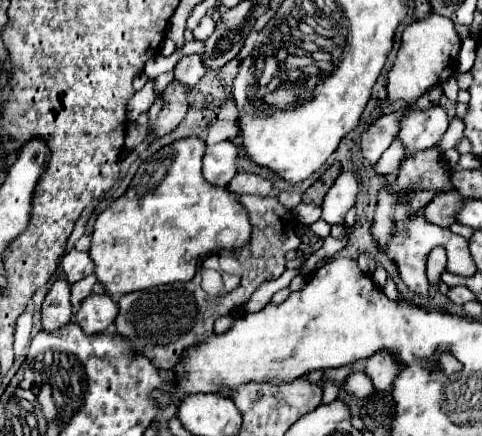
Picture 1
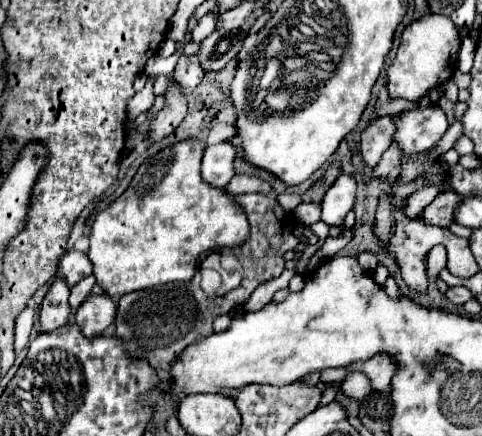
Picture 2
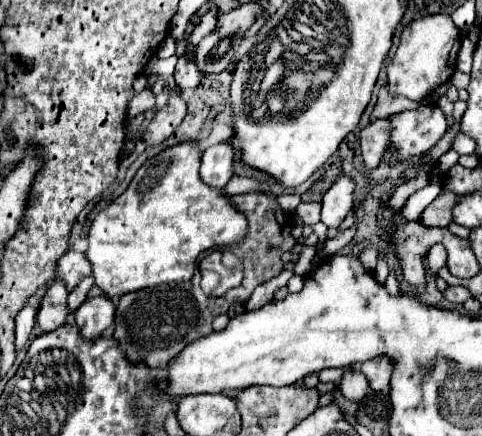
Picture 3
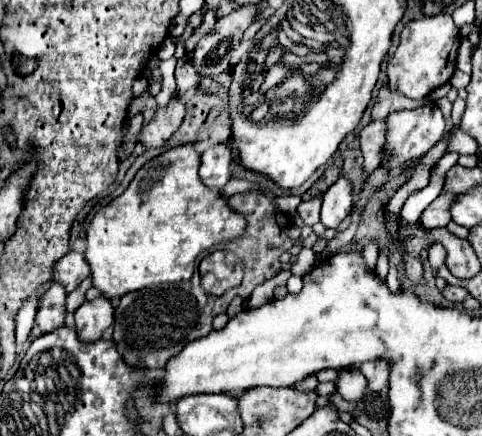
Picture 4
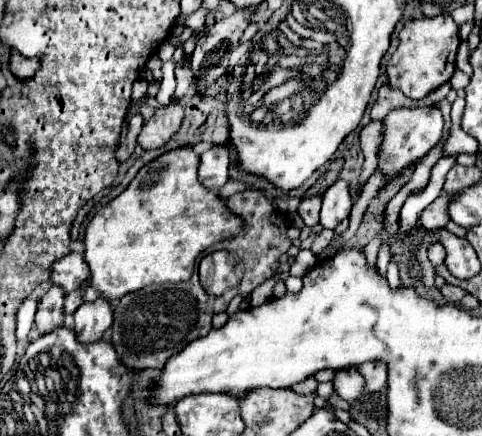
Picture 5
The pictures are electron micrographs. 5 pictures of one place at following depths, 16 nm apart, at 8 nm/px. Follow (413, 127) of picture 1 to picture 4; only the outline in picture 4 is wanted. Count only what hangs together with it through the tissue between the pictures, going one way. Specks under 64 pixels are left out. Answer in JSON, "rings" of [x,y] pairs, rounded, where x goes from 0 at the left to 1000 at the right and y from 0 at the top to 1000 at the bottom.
{"rings":[[[905,239],[876,243],[863,252],[813,257],[801,275],[805,275],[805,326],[801,326],[797,353],[813,353],[813,367],[805,372],[809,385],[846,376],[859,362],[876,362],[921,312],[921,298],[925,298],[925,275],[917,266],[917,252]]]}

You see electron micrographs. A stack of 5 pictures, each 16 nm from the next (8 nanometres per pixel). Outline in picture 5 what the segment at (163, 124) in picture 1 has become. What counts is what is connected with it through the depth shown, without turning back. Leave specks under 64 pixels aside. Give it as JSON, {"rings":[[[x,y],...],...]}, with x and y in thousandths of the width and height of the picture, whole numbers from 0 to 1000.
{"rings":[[[353,229],[353,239],[344,248],[328,248],[324,261],[299,284],[299,294],[286,312],[286,330],[299,344],[340,335],[357,317],[357,307],[373,294],[378,271],[382,271],[378,234]]]}

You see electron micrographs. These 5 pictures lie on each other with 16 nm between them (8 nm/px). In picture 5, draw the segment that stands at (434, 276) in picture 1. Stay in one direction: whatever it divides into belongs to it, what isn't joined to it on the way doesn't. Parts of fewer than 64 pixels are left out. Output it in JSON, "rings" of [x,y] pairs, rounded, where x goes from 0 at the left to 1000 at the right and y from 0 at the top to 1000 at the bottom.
{"rings":[[[913,555],[892,560],[892,564],[888,564],[888,592],[892,592],[892,601],[896,601],[900,615],[909,615],[913,606],[921,606],[921,592],[925,592],[925,573],[921,573],[921,564],[917,564]]]}

